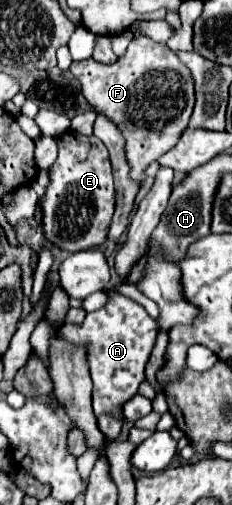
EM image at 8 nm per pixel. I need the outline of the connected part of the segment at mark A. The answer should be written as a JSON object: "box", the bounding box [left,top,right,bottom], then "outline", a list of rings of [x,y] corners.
{"box":[61,290,157,416],"outline":[[[107,290],[107,296],[107,304],[97,312],[89,312],[81,326],[65,324],[61,328],[65,340],[77,342],[83,348],[85,344],[89,346],[87,356],[93,378],[93,410],[97,416],[105,412],[119,414],[123,402],[137,394],[137,388],[143,382],[145,364],[157,338],[155,320],[141,304],[115,290]]]}

